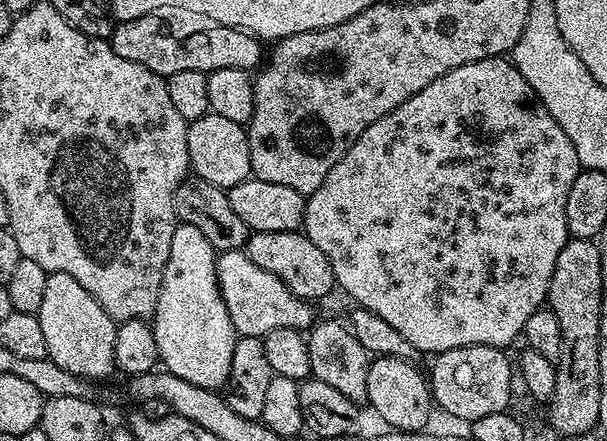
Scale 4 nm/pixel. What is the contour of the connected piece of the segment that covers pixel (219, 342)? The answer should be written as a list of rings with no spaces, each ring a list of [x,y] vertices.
[[[178,223],[175,234],[171,234],[171,254],[167,254],[159,302],[151,317],[157,355],[164,371],[214,390],[224,389],[229,383],[231,354],[235,354],[238,337],[219,286],[218,255],[195,226]]]

